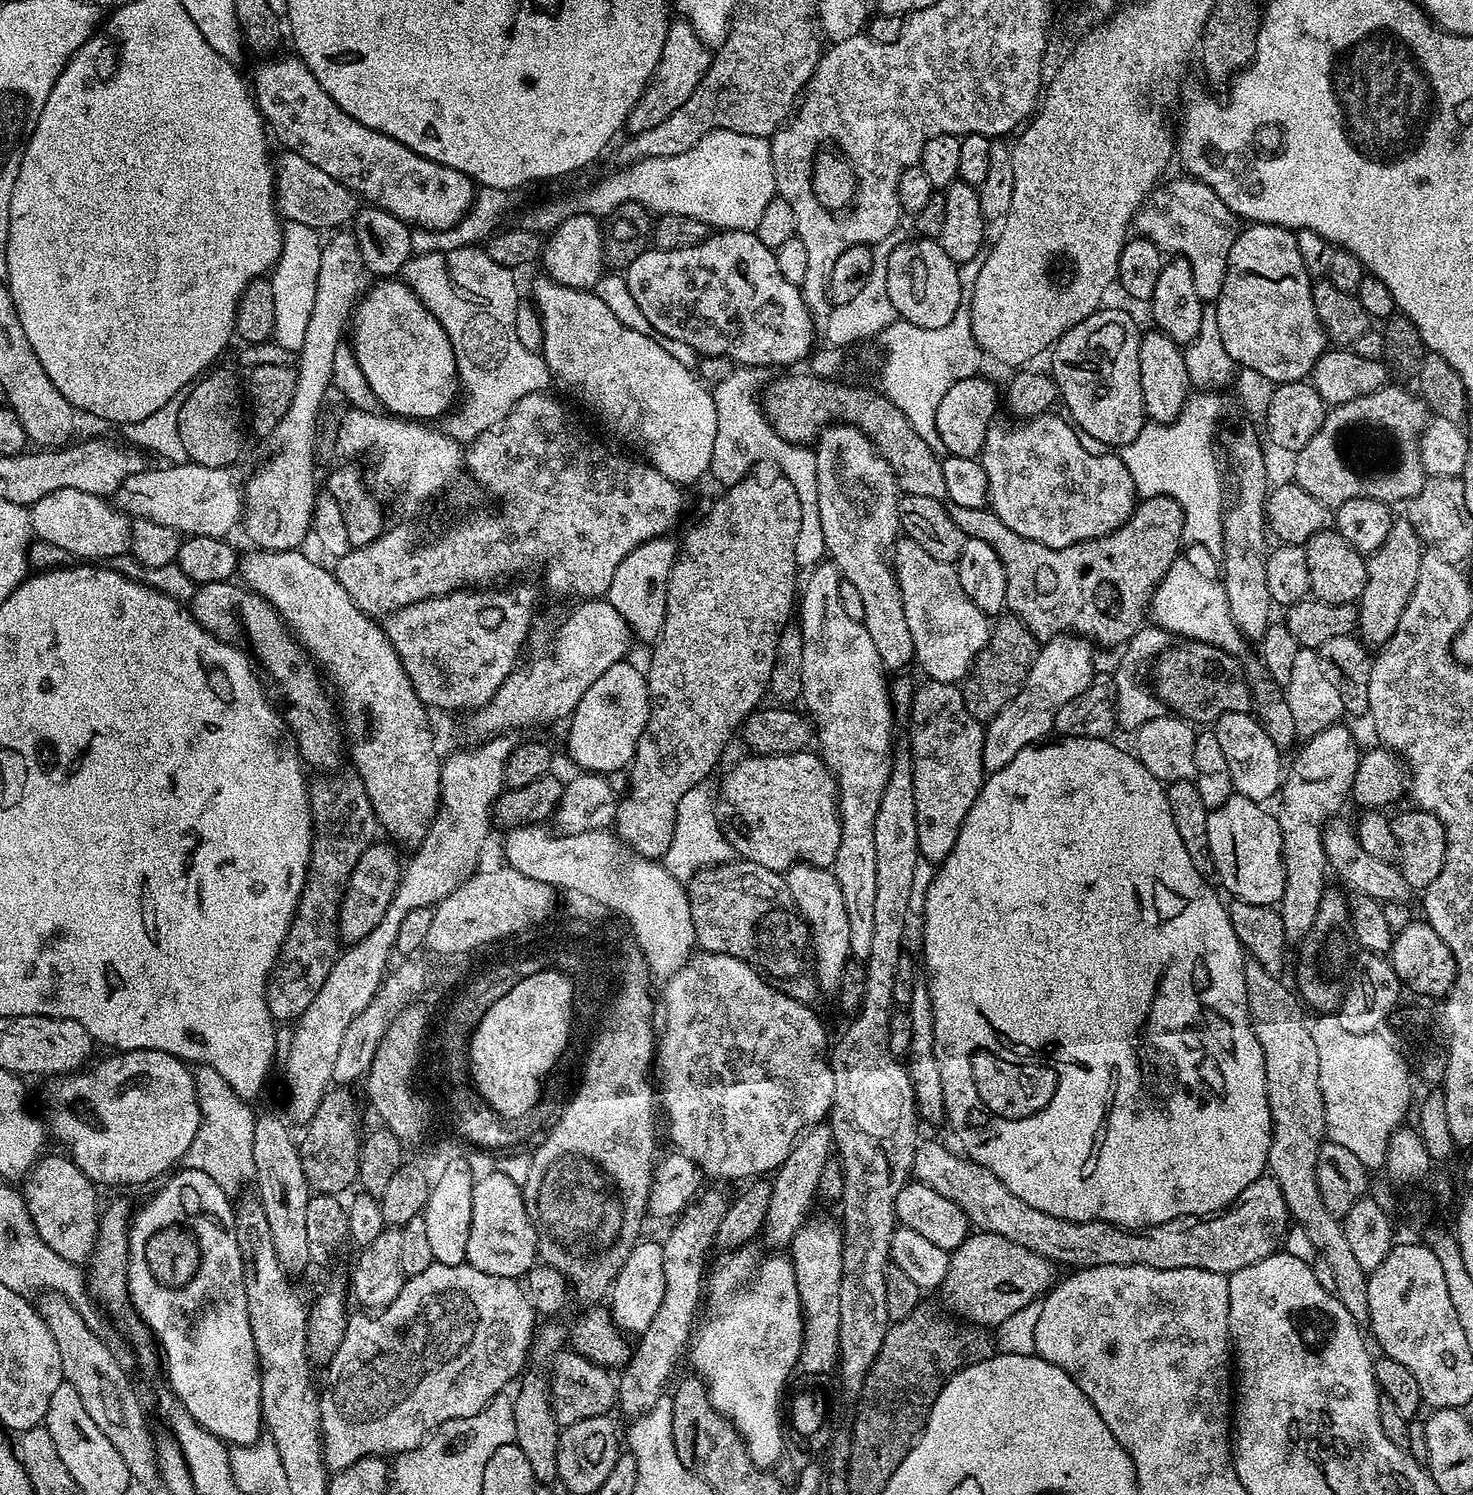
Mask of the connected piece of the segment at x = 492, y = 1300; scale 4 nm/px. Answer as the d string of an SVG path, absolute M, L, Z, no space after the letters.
M433 1262L422 1270L422 1274L414 1274L405 1279L402 1290L394 1302L390 1302L385 1308L368 1311L360 1310L349 1315L346 1334L342 1338L342 1346L334 1354L334 1358L326 1365L328 1371L328 1385L323 1385L320 1397L320 1435L324 1446L324 1464L332 1472L340 1472L346 1466L358 1462L367 1456L387 1457L388 1452L399 1454L406 1450L414 1450L423 1444L437 1428L446 1422L458 1418L470 1418L481 1412L495 1396L501 1395L504 1388L512 1379L525 1371L524 1363L528 1360L528 1352L533 1351L534 1337L538 1331L538 1313L528 1299L527 1292L516 1280L510 1278L498 1278L494 1274L482 1274L482 1270L474 1270L467 1262L458 1266L446 1266Z

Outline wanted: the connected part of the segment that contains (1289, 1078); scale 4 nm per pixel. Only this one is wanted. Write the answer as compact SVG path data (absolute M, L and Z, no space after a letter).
M1251 958L1244 961L1244 973L1246 974L1246 1002L1248 1003L1248 1022L1254 1030L1254 1038L1258 1038L1258 1046L1262 1046L1262 1058L1266 1066L1266 1098L1270 1106L1270 1114L1272 1115L1272 1145L1270 1146L1270 1154L1268 1155L1267 1171L1273 1180L1278 1182L1278 1186L1282 1190L1282 1196L1286 1198L1286 1206L1288 1207L1289 1217L1306 1232L1307 1237L1313 1242L1314 1250L1319 1259L1325 1260L1330 1265L1330 1271L1334 1273L1334 1294L1342 1302L1342 1306L1346 1306L1346 1310L1350 1310L1350 1314L1356 1319L1357 1324L1364 1326L1368 1324L1368 1273L1362 1270L1362 1265L1357 1261L1356 1256L1350 1251L1350 1245L1344 1233L1344 1225L1337 1217L1330 1214L1330 1210L1326 1210L1326 1206L1320 1197L1318 1188L1318 1178L1316 1177L1316 1163L1318 1162L1318 1152L1320 1147L1326 1142L1326 1133L1328 1123L1326 1122L1326 1106L1322 1102L1322 1090L1318 1082L1318 1049L1314 1046L1314 1038L1309 1021L1304 1021L1305 1005L1302 1003L1299 995L1291 987L1288 988L1283 984L1280 976L1270 974L1257 962Z

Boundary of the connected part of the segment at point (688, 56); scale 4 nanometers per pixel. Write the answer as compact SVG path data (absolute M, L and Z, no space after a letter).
M673 19L668 25L666 46L662 46L662 58L658 58L658 66L654 70L651 83L628 116L627 131L633 134L651 130L669 118L670 114L674 113L678 106L682 106L694 93L695 87L702 82L706 70L712 65L713 55L713 49L706 47L702 38L694 34L688 20Z

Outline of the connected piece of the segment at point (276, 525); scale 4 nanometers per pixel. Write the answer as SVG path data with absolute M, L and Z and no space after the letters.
M350 230L335 231L328 243L323 243L317 257L315 294L312 297L311 312L307 318L302 346L296 353L294 395L290 407L283 415L282 421L267 437L266 444L272 456L261 464L244 482L242 495L244 510L242 513L242 528L247 536L261 551L285 552L288 549L299 549L306 533L311 529L314 504L318 493L316 487L316 472L314 470L314 452L318 436L318 420L327 392L331 389L331 372L336 348L342 345L342 332L346 330L347 322L360 296L360 278L364 275L364 259L358 248L357 238Z

